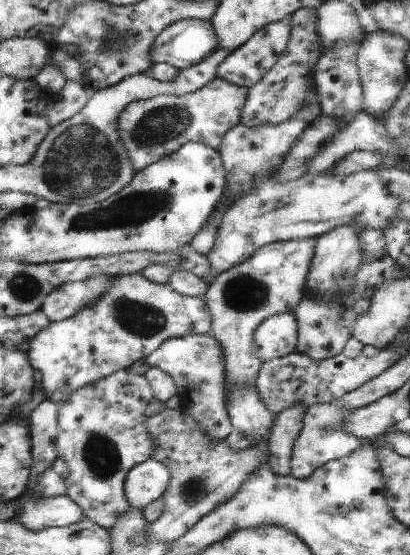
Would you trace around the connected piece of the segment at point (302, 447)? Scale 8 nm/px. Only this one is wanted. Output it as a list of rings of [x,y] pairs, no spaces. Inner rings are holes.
[[[314,404],[306,409],[303,417],[303,426],[296,438],[291,459],[291,475],[295,478],[306,479],[319,467],[329,461],[349,456],[363,446],[363,441],[352,434],[342,432],[337,428],[348,414],[349,410],[343,410],[334,404]]]

